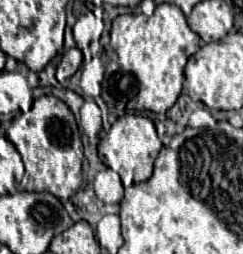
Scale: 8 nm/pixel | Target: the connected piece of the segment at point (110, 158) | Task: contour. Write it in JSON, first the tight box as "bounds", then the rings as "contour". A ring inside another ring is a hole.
{"bounds":[98,115,162,187],"contour":[[[142,115],[118,117],[116,123],[112,125],[112,129],[102,137],[102,141],[98,145],[100,161],[120,175],[124,187],[130,187],[132,183],[136,185],[136,183],[150,179],[152,165],[154,165],[154,159],[160,149],[162,149],[162,141],[156,135],[154,123]]]}

